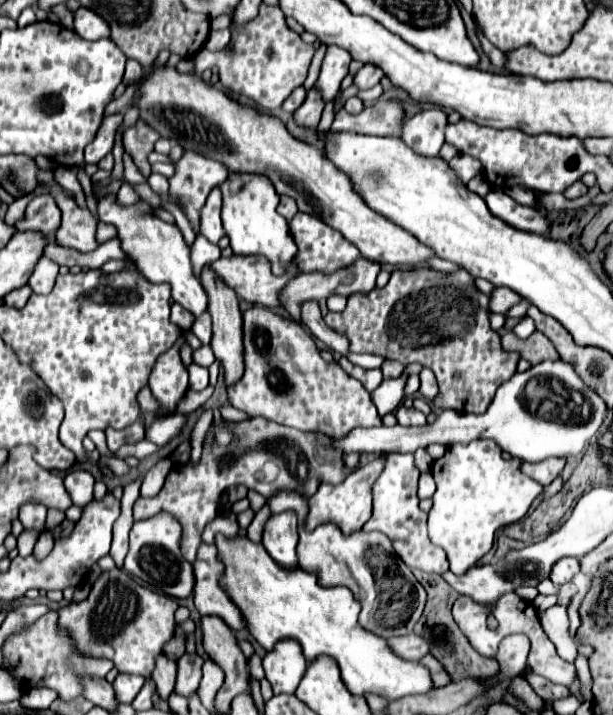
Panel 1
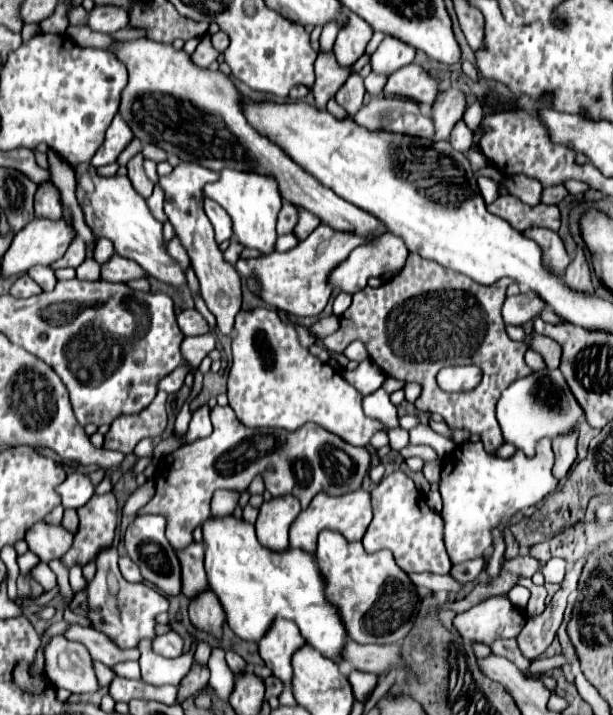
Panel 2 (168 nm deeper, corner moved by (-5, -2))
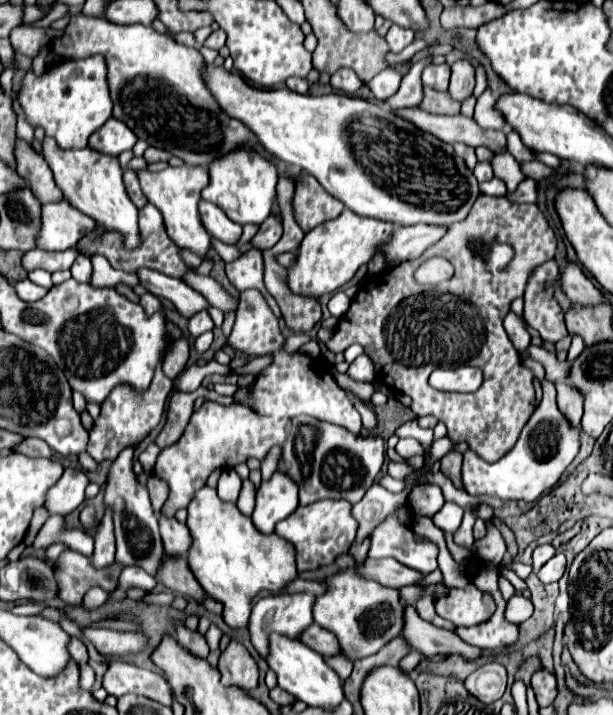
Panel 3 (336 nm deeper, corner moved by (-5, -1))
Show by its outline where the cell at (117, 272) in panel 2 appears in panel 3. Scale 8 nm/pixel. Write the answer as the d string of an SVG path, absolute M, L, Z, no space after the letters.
M142 268L136 274L146 290L170 300L184 318L192 318L196 312L210 308L208 300L180 278L170 278L164 276L162 272L154 272L148 268Z

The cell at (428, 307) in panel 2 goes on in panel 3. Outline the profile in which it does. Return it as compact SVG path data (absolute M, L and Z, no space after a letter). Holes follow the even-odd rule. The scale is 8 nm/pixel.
M480 194L466 220L454 224L450 232L430 248L430 256L442 256L454 264L456 276L452 280L436 288L430 288L430 294L426 294L428 290L424 290L420 284L414 284L414 270L422 264L420 258L406 260L390 270L370 276L358 290L356 298L352 300L350 310L338 320L336 334L326 346L332 352L344 352L350 344L360 344L368 354L368 358L374 362L376 380L394 392L408 394L412 398L410 408L416 416L436 416L440 422L446 424L448 438L452 442L468 442L468 448L482 460L496 462L516 444L524 424L528 422L528 418L536 408L536 394L532 384L534 374L522 364L518 350L510 344L502 320L510 310L510 302L524 294L528 272L532 272L542 262L552 260L554 254L556 254L556 236L536 204L510 204L504 196L492 198ZM492 240L510 244L514 248L514 258L500 272L490 272L486 268L486 260L474 254L472 250L472 242L492 242ZM450 366L480 368L484 372L484 384L480 388L482 396L486 400L488 392L492 396L492 402L468 402L466 398L468 394L450 394L430 388L428 386L430 372L436 368L450 368Z

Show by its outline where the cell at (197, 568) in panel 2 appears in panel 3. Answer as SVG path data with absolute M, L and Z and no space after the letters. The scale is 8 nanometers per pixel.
M158 514L158 524L160 524L164 552L170 556L186 554L190 548L190 532L188 532L186 524L178 522L176 518L166 518L160 514Z

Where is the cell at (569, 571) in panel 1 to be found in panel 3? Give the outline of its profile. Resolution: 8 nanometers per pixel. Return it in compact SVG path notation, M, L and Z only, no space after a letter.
M556 552L556 556L550 558L550 560L538 570L538 578L540 578L540 582L544 582L544 584L558 582L558 580L562 578L564 570L566 570L566 558L564 558L562 552Z

